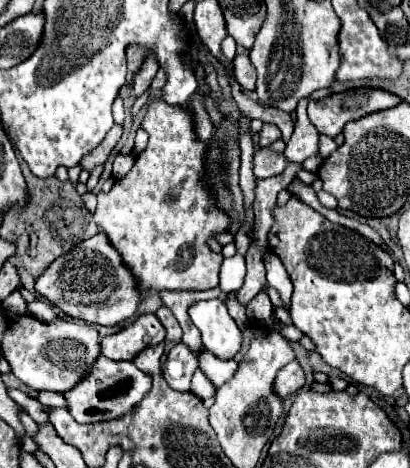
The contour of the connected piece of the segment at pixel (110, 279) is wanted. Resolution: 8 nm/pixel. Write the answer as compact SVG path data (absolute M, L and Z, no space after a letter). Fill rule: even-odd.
M101 232L55 258L35 280L35 290L65 316L99 326L117 326L137 312L141 292L137 292L135 286L133 274L129 274L129 268L121 262L121 256L109 246L109 240Z

